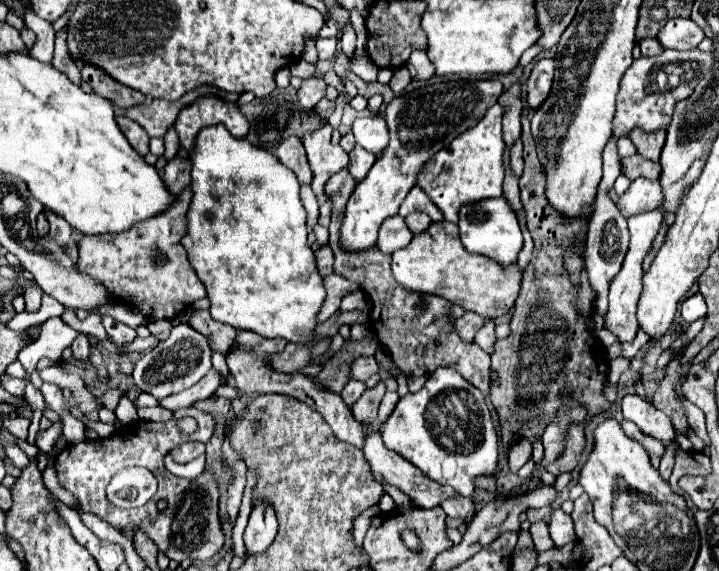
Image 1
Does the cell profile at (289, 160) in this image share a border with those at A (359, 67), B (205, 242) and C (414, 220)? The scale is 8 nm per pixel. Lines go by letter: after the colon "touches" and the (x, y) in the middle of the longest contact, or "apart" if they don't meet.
A: apart
B: touches (287, 167)
C: apart

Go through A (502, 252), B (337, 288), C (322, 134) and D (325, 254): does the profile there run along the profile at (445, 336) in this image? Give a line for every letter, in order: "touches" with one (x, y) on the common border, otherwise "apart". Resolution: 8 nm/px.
A: apart
B: touches (349, 279)
C: touches (329, 195)
D: touches (333, 256)

